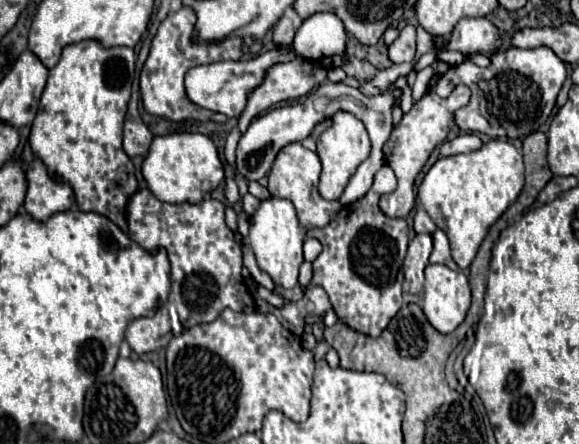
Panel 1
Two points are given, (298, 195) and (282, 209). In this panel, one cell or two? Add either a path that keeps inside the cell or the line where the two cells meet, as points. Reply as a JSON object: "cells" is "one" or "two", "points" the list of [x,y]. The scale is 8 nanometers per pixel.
{"cells":"two","points":[[272,197],[290,200],[296,209],[300,226],[307,231]]}

